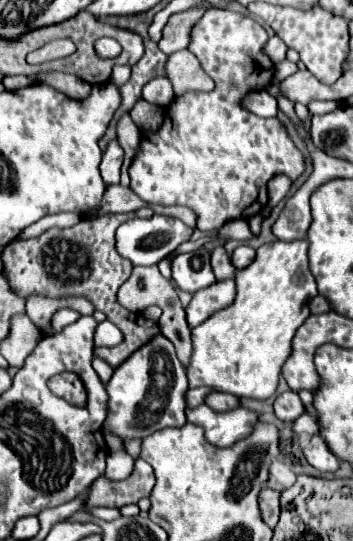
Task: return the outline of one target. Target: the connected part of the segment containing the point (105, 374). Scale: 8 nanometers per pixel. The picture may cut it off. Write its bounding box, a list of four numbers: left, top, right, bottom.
[92,360,114,384]

